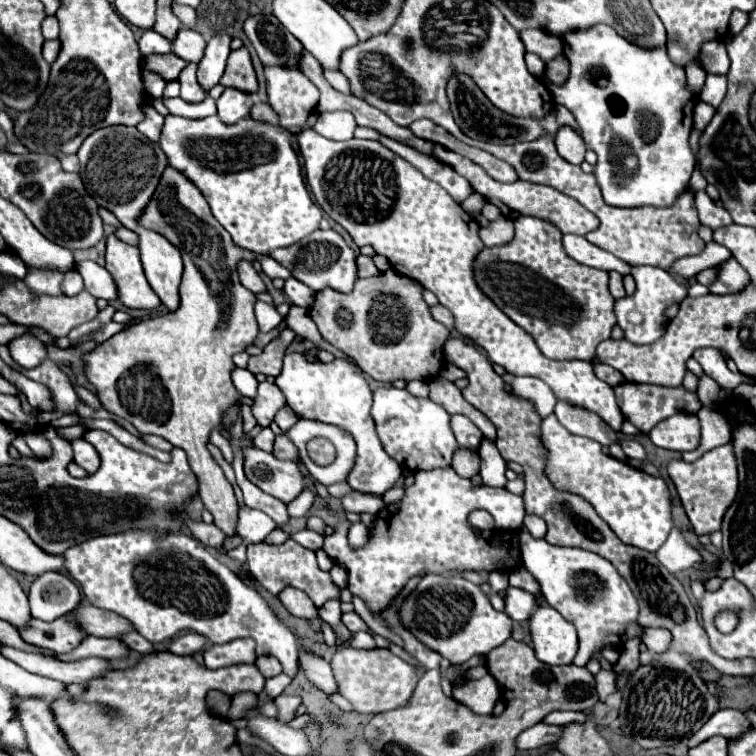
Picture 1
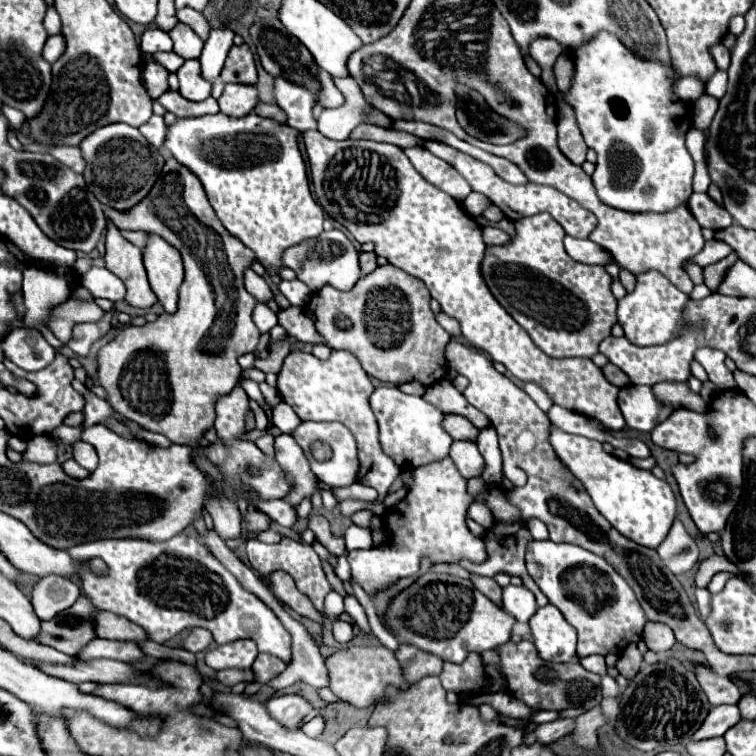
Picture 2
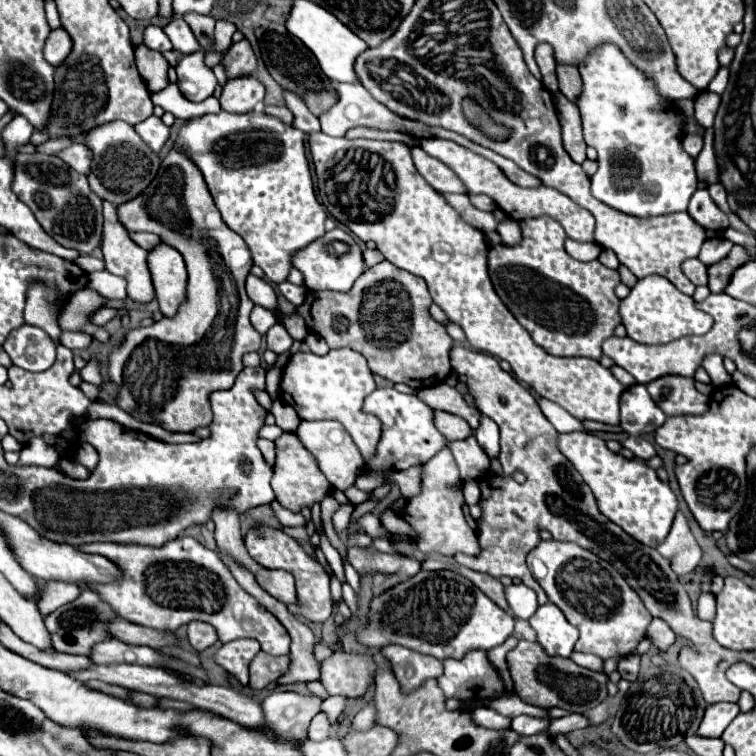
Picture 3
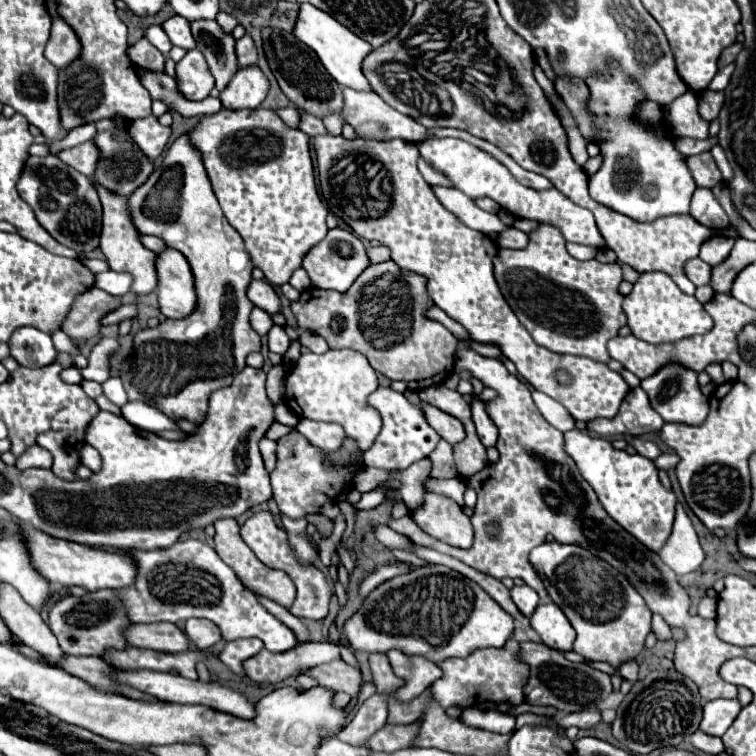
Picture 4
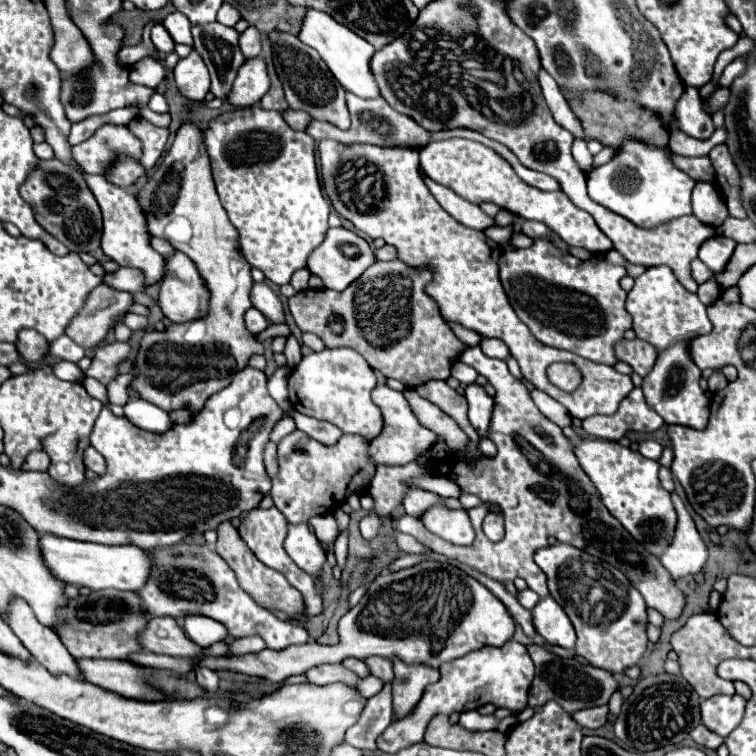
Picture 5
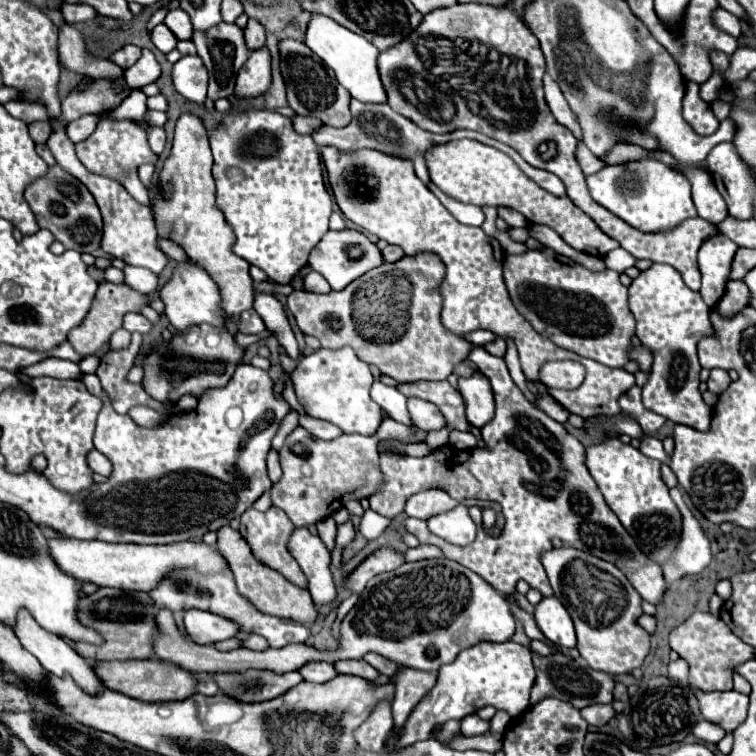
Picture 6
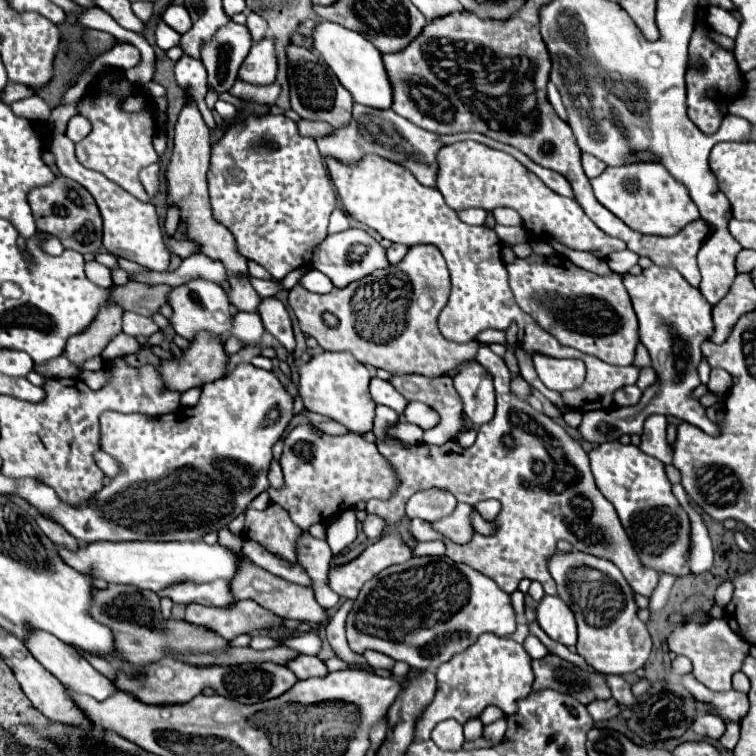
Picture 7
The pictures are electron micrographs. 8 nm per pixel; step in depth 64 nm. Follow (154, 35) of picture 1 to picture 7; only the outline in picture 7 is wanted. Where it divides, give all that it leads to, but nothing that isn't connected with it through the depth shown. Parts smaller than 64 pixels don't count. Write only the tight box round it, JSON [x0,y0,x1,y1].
[156,20,180,52]

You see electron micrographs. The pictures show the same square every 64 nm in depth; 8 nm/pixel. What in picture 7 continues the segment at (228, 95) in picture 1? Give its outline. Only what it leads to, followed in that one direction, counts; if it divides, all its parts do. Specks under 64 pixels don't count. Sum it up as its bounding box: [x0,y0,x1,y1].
[238,38,276,84]

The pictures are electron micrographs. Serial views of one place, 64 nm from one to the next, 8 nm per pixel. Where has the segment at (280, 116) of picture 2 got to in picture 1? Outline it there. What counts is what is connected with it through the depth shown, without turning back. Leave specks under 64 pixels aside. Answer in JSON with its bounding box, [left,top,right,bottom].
[250,102,278,124]

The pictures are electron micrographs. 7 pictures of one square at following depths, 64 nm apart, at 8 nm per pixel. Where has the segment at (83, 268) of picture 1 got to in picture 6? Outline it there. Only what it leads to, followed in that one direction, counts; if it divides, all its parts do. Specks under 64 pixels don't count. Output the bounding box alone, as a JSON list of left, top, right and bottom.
[124,266,156,294]

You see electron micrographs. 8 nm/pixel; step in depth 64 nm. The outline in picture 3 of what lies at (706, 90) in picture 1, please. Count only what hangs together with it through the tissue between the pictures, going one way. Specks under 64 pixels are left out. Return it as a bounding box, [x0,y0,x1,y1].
[708,68,728,94]

